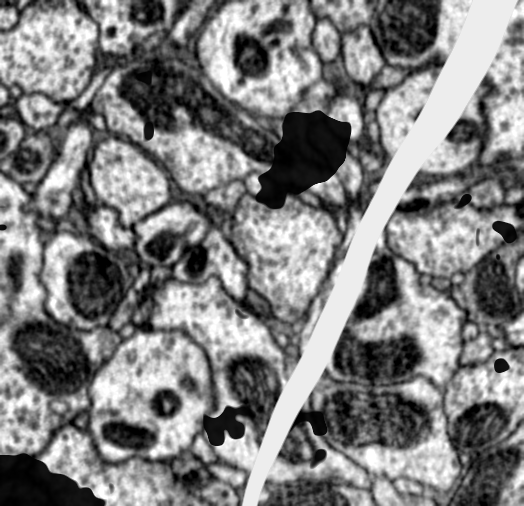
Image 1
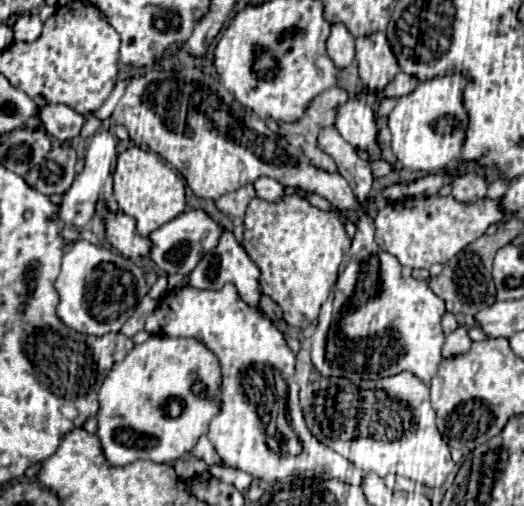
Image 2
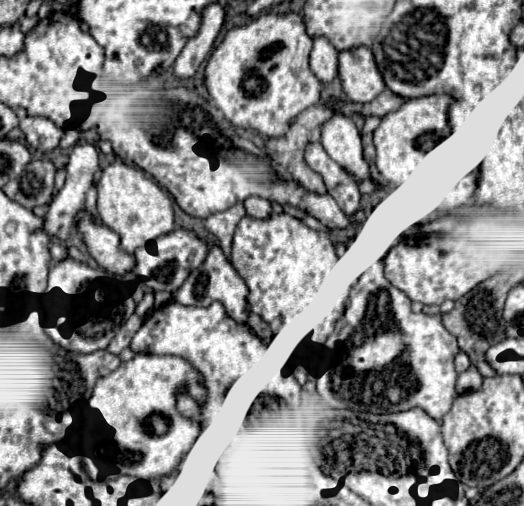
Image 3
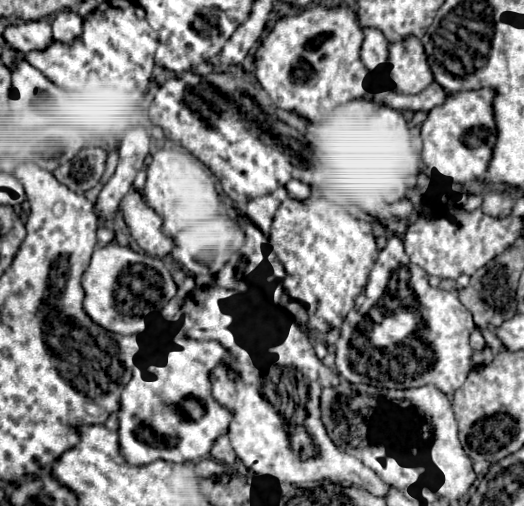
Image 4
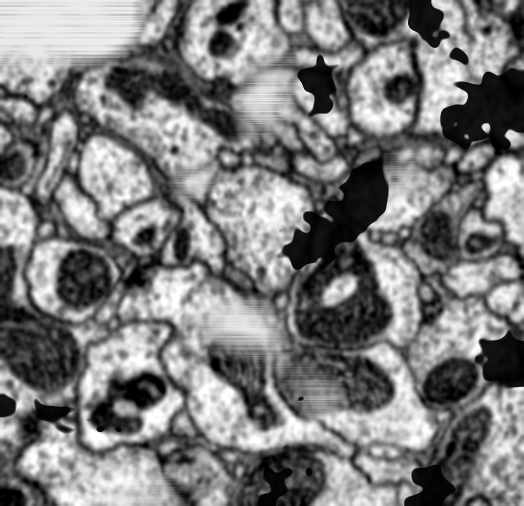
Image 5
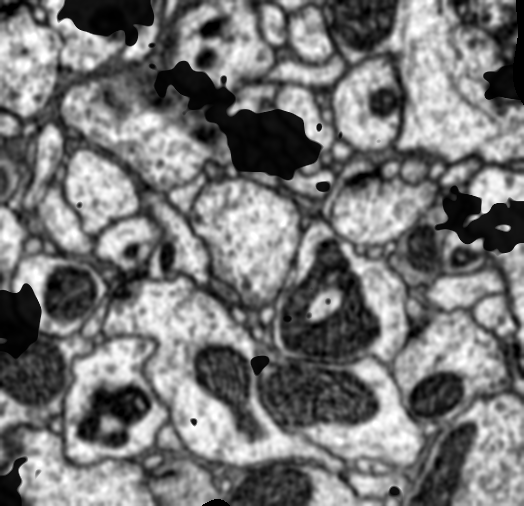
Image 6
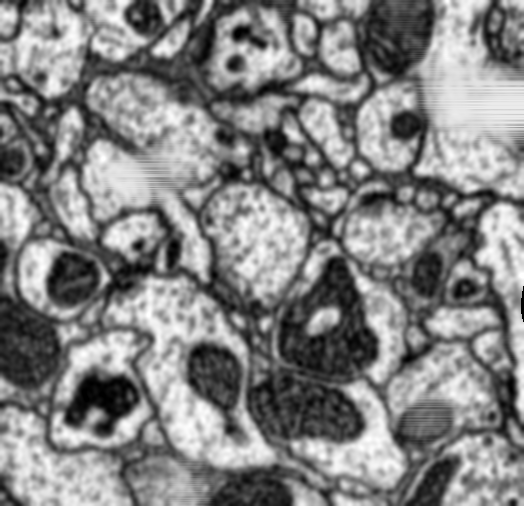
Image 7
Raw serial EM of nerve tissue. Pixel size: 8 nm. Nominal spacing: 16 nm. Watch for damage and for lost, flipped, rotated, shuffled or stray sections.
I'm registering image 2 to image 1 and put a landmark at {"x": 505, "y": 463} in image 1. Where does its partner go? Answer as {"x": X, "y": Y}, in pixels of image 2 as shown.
{"x": 497, "y": 460}

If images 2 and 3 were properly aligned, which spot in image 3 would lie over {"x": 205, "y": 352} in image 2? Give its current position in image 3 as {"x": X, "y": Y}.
{"x": 192, "y": 369}

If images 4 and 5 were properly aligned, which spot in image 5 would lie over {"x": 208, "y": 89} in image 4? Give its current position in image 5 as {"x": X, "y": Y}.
{"x": 131, "y": 70}

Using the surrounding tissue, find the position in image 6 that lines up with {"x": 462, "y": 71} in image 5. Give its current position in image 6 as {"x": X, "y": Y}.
{"x": 448, "y": 84}

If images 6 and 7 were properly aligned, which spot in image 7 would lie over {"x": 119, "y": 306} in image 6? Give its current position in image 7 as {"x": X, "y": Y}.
{"x": 120, "y": 297}

